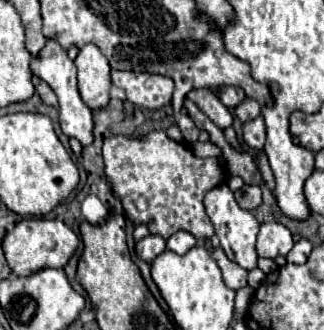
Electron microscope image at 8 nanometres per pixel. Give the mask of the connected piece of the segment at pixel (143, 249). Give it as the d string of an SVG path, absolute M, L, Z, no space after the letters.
M149 235L149 237L141 239L141 241L137 241L135 251L137 251L137 255L139 255L143 261L151 263L157 255L161 255L161 253L165 251L165 239L159 237L159 235Z

